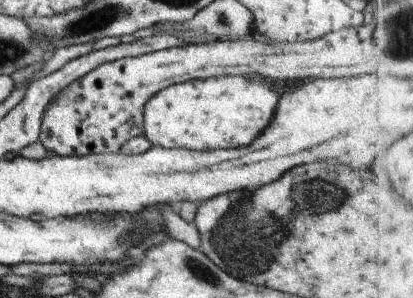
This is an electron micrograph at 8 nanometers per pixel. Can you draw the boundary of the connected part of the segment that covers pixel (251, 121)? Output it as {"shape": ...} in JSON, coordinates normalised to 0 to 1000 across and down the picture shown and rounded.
{"shape":[[[538,252],[499,258],[492,265],[465,265],[438,279],[426,279],[370,315],[344,359],[344,430],[346,453],[363,477],[368,493],[392,493],[400,500],[436,500],[453,507],[521,507],[523,500],[559,500],[593,493],[639,426],[651,423],[651,403],[661,399],[663,359],[671,356],[673,322],[654,302],[651,289],[632,275],[630,262],[600,268],[584,252]]]}

